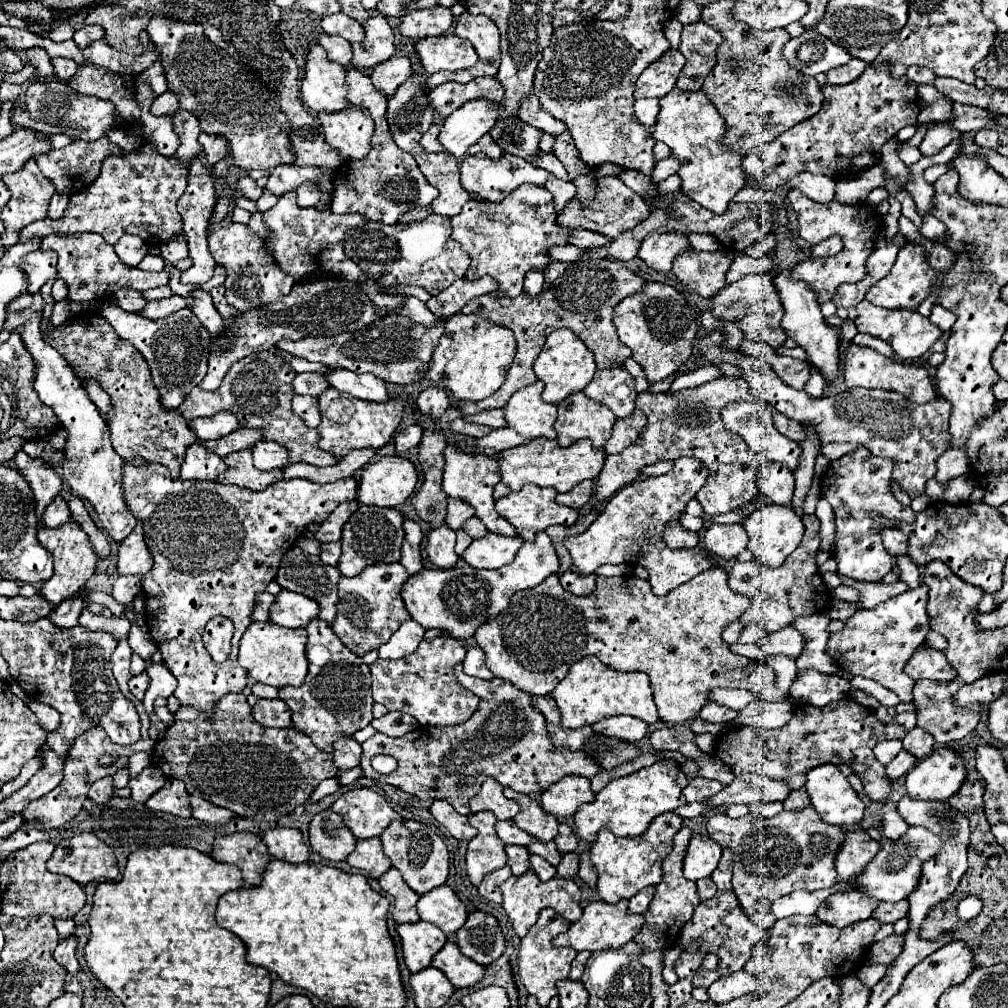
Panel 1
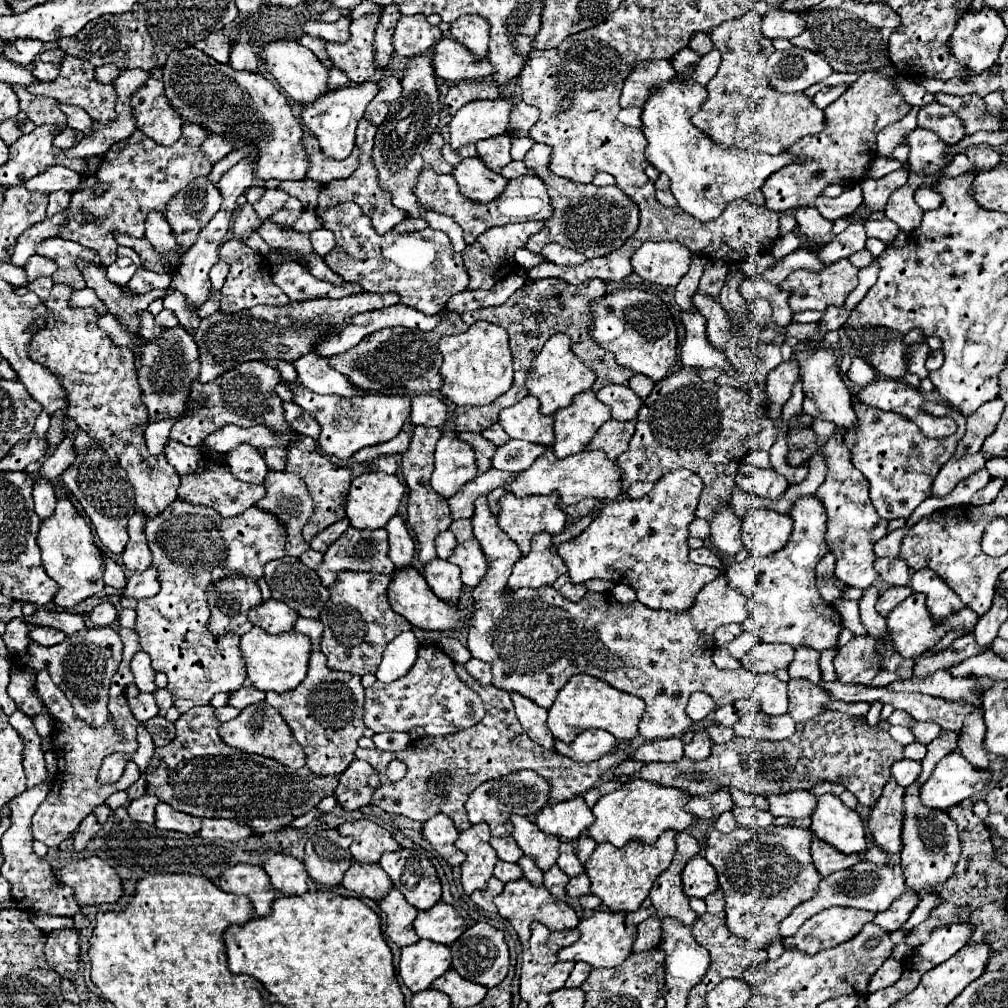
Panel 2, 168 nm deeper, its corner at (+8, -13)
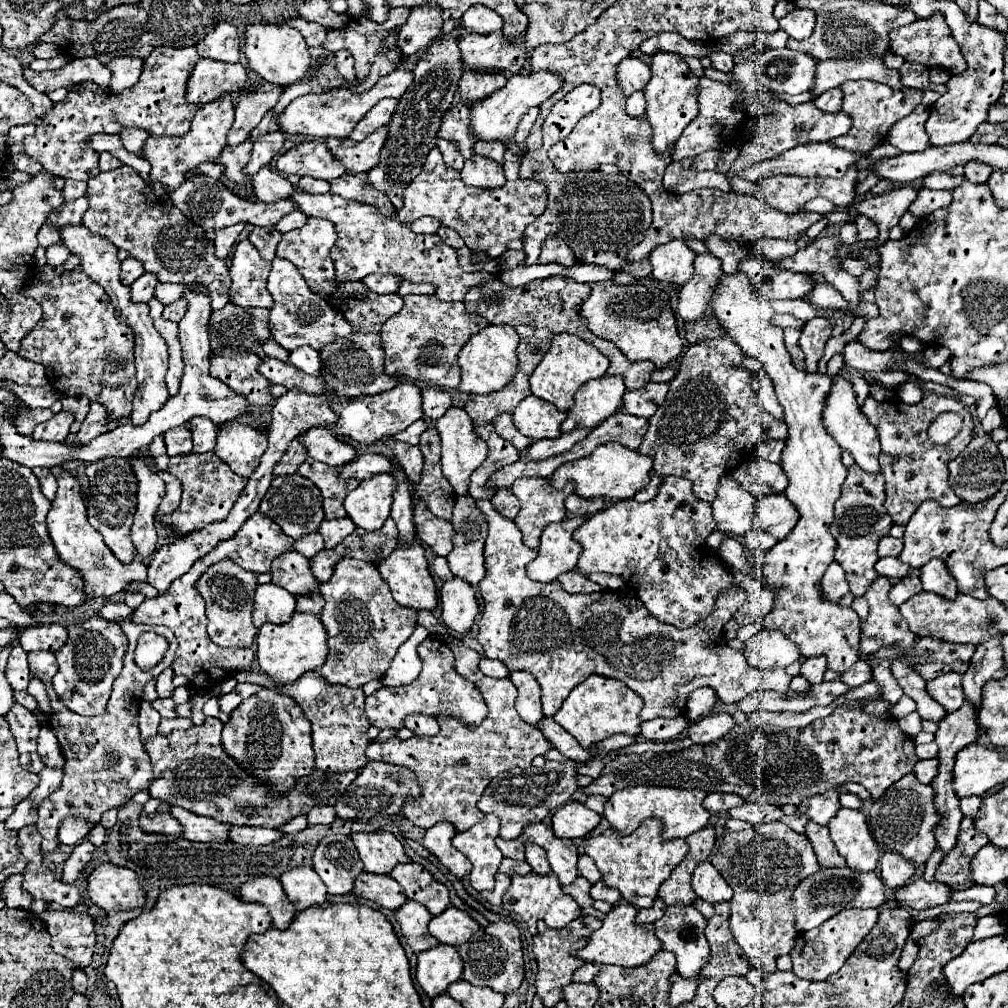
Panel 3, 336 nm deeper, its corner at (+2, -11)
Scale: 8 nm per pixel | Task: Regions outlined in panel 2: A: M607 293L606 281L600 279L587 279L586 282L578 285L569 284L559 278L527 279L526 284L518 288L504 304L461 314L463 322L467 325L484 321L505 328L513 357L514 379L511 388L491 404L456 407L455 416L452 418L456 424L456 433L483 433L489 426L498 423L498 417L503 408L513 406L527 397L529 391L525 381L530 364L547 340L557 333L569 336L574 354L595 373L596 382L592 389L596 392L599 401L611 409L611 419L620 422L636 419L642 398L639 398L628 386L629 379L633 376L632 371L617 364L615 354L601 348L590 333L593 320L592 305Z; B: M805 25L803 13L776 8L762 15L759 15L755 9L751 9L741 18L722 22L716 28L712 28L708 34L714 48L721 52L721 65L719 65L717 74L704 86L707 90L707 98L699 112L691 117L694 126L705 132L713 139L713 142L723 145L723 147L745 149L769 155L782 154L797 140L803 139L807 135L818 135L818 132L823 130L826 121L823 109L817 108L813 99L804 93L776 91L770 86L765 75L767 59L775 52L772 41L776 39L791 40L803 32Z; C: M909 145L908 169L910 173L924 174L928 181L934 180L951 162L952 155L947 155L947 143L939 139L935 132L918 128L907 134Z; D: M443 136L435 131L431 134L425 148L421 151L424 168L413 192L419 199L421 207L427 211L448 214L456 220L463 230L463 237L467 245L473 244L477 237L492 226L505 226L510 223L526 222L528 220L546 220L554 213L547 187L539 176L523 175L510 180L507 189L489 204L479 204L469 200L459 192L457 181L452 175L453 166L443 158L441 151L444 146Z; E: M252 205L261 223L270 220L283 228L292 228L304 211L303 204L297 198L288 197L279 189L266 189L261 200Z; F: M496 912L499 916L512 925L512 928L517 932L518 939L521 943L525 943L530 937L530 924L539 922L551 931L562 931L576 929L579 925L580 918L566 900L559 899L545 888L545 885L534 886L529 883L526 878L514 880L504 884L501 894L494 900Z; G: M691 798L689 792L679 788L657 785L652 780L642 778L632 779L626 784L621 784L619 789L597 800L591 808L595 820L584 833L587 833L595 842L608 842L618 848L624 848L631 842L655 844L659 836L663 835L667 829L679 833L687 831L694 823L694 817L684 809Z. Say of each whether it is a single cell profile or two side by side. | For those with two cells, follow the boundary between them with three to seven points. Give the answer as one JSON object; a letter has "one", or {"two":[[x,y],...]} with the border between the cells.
{"A":{"two":[[627,385],[612,383],[601,387],[596,392]]},"B":{"two":[[762,15],[759,26],[761,32],[772,40]]},"C":"one","D":{"two":[[424,167],[430,167],[438,173],[451,174]]},"E":{"two":[[288,197],[284,204],[268,219]]},"F":"one","G":"one"}

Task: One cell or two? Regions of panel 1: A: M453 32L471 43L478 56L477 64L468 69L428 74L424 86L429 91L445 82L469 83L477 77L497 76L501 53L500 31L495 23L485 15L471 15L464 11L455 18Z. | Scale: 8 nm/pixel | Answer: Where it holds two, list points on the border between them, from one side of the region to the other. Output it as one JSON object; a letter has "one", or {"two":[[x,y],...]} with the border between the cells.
{"A":"one"}

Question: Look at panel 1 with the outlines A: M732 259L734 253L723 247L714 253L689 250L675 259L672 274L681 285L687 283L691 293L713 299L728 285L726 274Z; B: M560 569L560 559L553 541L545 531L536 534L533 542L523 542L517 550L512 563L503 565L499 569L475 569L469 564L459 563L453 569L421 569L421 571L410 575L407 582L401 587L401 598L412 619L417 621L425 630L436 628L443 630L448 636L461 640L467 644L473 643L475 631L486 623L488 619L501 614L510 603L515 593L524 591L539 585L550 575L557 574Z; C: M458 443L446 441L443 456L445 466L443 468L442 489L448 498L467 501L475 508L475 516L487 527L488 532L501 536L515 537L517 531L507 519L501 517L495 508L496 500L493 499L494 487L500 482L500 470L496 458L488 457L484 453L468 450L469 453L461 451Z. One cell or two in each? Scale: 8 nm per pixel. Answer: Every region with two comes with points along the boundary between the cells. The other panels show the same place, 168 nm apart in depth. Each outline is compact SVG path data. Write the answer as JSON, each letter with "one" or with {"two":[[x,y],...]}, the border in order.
{"A":"one","B":"one","C":"one"}

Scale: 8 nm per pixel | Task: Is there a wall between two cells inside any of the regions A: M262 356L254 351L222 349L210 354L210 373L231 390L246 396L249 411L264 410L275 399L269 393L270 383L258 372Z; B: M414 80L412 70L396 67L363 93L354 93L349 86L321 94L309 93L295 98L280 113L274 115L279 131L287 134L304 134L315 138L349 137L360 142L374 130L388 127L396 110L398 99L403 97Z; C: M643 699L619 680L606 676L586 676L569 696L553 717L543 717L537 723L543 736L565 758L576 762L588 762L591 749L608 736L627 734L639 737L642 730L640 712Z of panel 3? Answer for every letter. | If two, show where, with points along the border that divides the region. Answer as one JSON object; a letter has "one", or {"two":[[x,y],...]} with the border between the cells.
{"A":"one","B":{"two":[[397,99],[393,97],[382,98],[355,124],[349,136]]},"C":{"two":[[551,717],[583,747],[590,749]]}}

